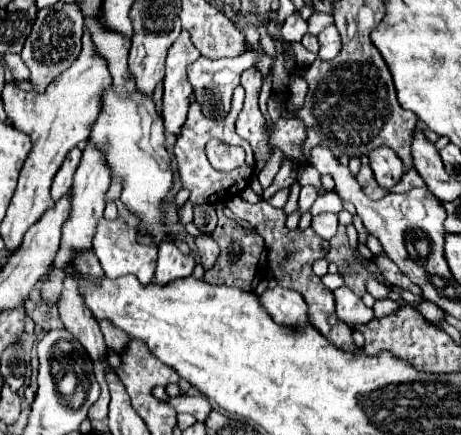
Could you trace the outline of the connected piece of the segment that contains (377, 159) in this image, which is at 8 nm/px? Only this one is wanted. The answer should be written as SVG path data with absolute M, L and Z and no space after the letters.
M376 147L368 153L368 157L370 157L370 167L374 171L378 185L390 191L404 173L404 165L400 157L390 147Z

